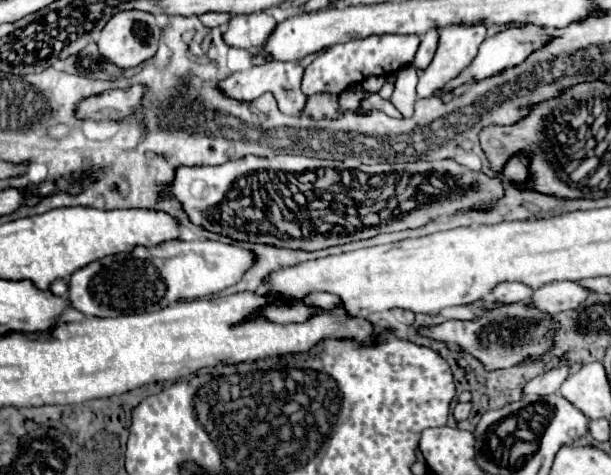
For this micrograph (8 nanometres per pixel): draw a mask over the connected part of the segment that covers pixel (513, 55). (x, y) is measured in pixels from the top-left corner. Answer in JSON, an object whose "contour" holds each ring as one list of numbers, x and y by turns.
{"contour":[[534,25,508,27,508,29,500,31,498,35,484,39,484,43,480,45,480,51,478,51,476,59,470,63,470,67,464,69,464,71,460,73,460,77,452,79,452,81,444,87,444,91,450,91,450,89,462,85,462,83,474,83,474,81,478,81,478,79,484,79,484,77,490,77,490,75,498,75,502,69,508,69,508,67,518,65,518,63,522,63,534,49,538,49,544,41,546,41,546,35,542,35,540,29,534,27]]}

